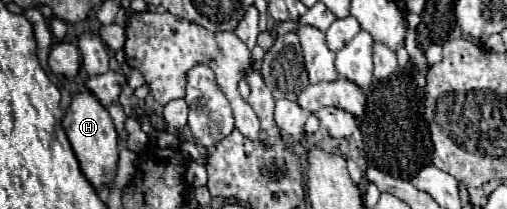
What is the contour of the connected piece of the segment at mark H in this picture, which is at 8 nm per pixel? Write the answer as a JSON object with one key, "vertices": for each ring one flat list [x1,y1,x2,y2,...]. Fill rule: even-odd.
{"vertices":[[82,90,72,98,72,104,64,116,64,130,66,136,78,156,80,168,84,176,92,182,94,188,104,188,110,186,114,176,116,176,116,164,118,164,118,136,114,122,108,114,108,110,100,104,100,100,90,92]]}

